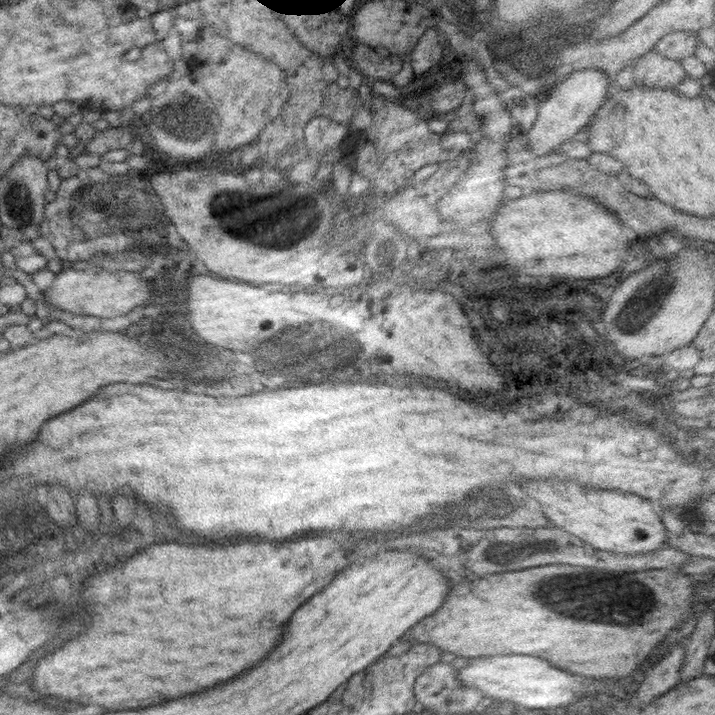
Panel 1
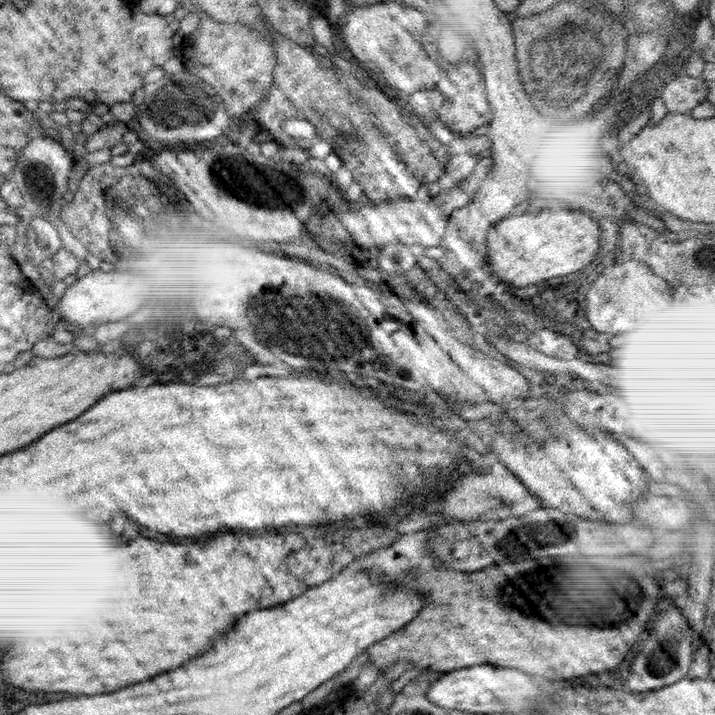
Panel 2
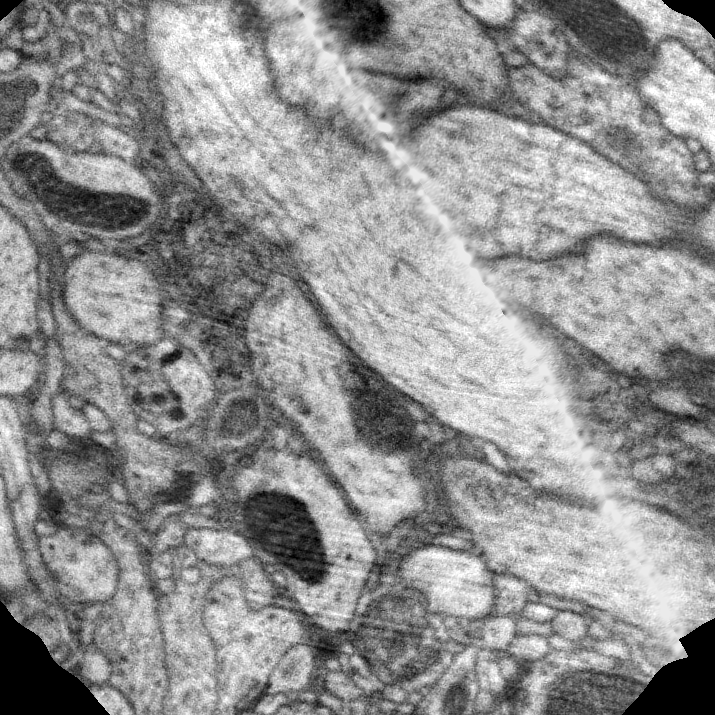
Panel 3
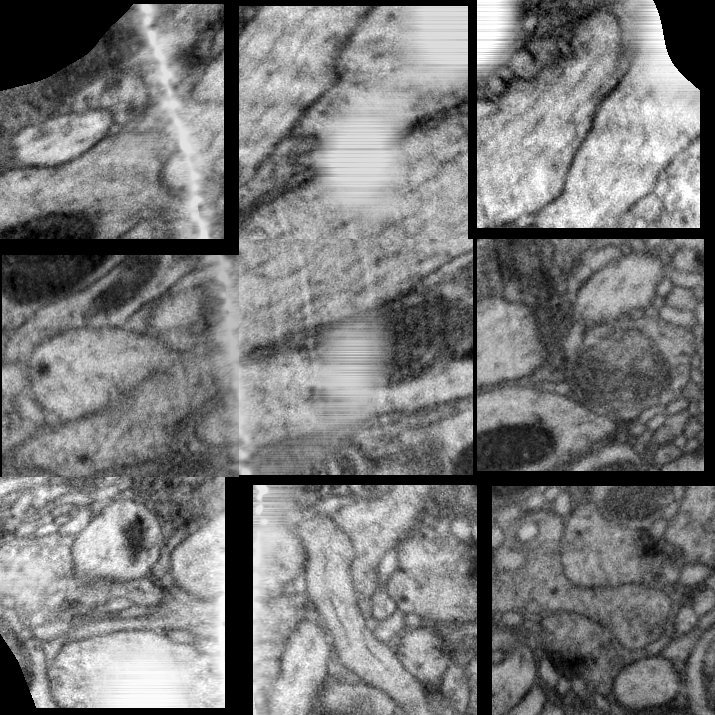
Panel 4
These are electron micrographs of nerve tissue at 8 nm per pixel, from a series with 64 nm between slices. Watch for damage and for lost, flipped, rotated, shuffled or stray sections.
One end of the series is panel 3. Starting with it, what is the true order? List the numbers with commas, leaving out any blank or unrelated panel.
3, 1, 4, 2

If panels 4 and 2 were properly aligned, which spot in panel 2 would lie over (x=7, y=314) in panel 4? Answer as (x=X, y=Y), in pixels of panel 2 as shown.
(x=650, y=569)

